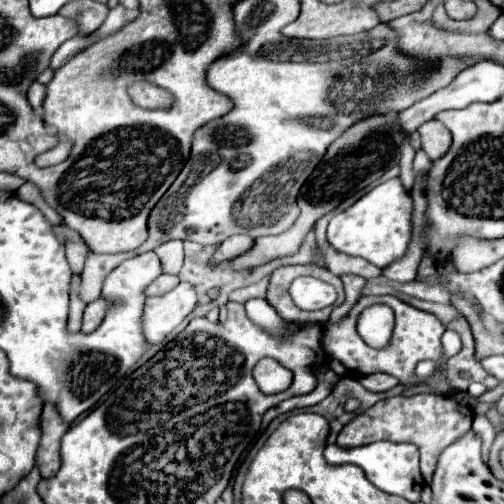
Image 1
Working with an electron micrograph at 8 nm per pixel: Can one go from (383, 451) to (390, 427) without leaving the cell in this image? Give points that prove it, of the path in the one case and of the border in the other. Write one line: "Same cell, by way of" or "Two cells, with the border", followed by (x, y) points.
Two cells, with the border (337, 444), (347, 449), (359, 448), (375, 441), (415, 444), (415, 447), (419, 448), (420, 470), (427, 483)

